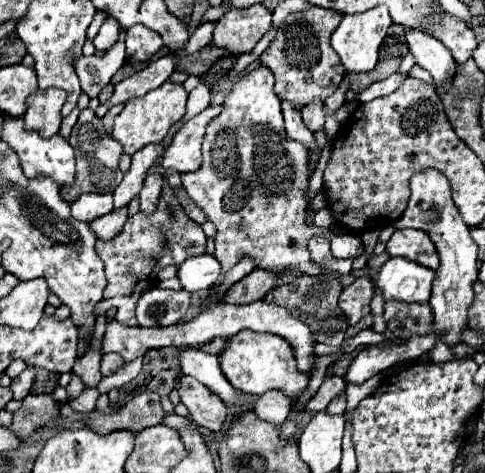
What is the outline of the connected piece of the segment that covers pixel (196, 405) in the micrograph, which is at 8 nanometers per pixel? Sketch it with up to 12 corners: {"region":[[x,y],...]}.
{"region":[[192,376],[180,378],[180,400],[190,420],[220,432],[224,402]]}

